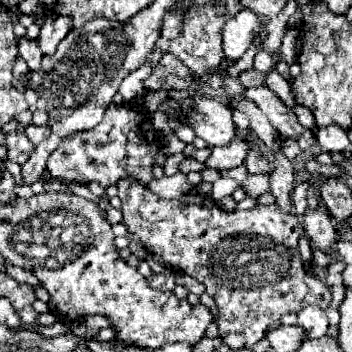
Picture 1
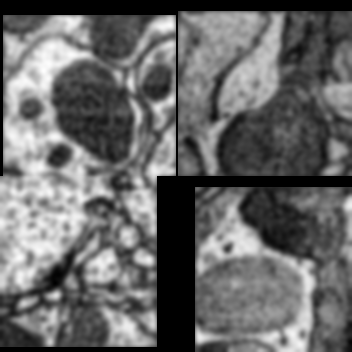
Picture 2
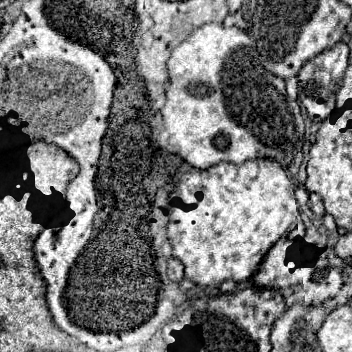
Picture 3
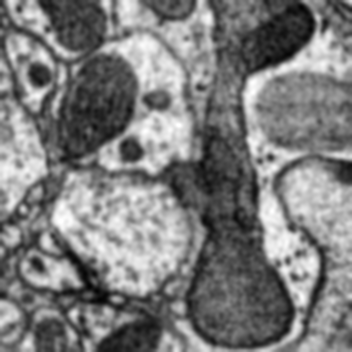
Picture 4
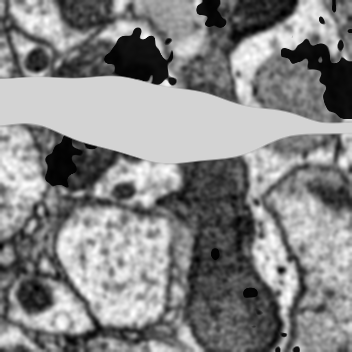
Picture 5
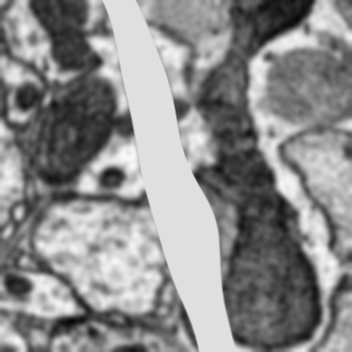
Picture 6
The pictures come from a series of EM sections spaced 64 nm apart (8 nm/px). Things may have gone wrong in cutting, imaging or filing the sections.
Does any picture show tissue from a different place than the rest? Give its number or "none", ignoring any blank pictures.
1

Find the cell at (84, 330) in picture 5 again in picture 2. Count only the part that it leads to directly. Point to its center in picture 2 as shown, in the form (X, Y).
(104, 269)

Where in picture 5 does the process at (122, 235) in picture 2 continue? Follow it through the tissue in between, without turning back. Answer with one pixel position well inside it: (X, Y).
(6, 256)

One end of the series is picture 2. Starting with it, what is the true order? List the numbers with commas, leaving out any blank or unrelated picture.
2, 4, 3, 6, 5

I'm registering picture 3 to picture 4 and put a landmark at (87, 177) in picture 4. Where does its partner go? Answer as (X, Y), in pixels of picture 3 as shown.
(262, 165)

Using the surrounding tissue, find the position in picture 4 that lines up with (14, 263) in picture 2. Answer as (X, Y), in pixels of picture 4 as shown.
(127, 264)

